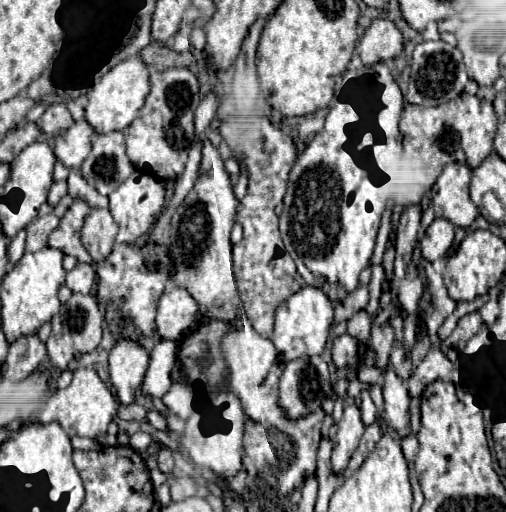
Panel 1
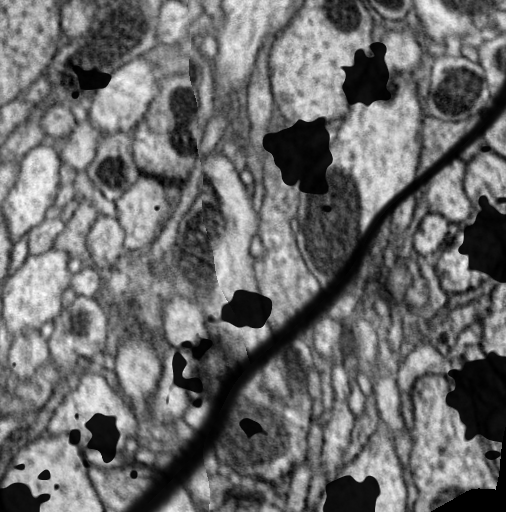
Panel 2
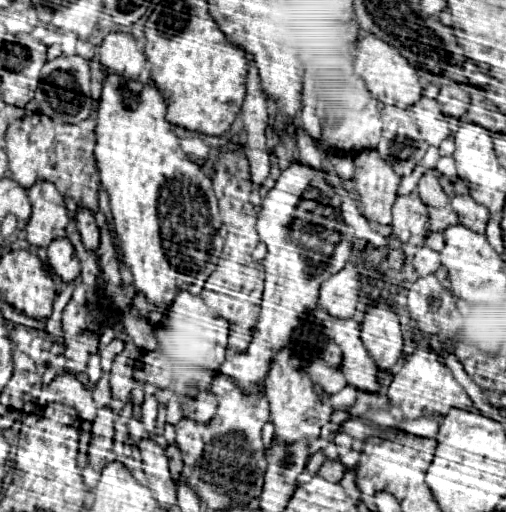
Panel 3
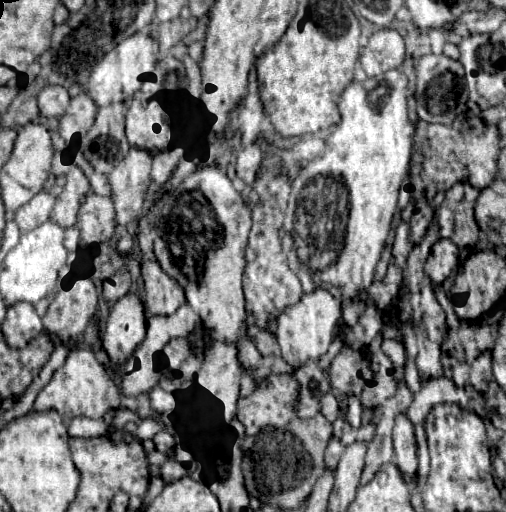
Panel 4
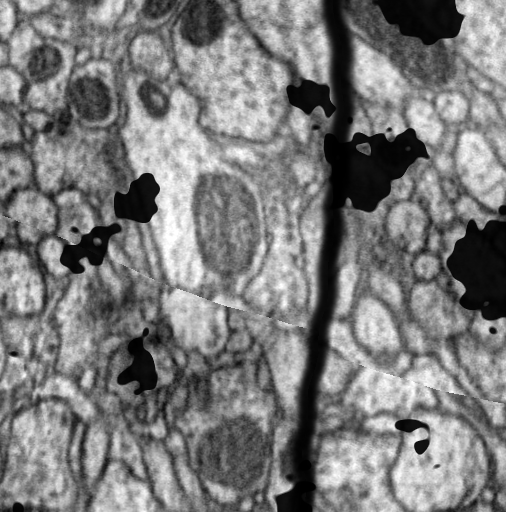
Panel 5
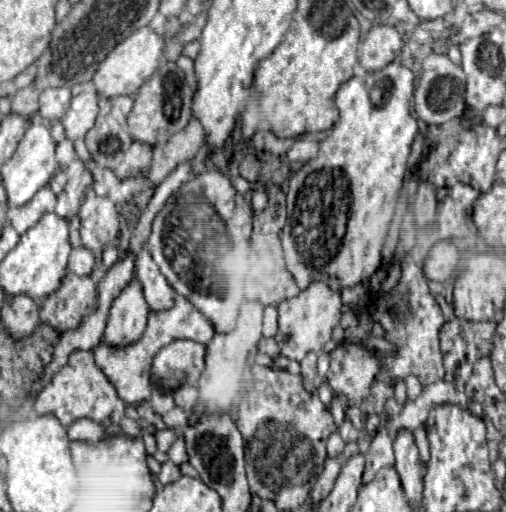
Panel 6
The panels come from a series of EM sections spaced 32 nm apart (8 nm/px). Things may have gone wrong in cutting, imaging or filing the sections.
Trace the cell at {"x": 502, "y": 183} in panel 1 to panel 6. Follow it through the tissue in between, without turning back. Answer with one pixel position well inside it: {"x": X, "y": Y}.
{"x": 498, "y": 214}

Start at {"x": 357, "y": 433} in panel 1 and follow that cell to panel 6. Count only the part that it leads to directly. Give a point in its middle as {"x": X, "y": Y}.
{"x": 334, "y": 509}

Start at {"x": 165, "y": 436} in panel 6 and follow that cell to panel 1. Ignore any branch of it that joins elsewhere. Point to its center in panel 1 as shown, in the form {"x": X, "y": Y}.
{"x": 165, "y": 457}

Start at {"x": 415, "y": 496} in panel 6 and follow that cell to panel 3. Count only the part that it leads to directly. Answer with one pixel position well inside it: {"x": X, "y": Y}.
{"x": 102, "y": 427}

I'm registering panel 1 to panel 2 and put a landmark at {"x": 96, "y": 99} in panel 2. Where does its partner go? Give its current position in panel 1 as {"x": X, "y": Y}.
{"x": 94, "y": 96}

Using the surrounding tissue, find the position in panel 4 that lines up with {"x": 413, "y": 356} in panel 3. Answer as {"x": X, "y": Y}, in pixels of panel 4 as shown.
{"x": 92, "y": 356}

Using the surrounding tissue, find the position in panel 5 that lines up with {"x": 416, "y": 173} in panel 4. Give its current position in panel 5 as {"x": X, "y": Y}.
{"x": 120, "y": 178}

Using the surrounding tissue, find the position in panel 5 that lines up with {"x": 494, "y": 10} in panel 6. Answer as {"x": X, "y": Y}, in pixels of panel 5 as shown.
{"x": 40, "y": 15}

